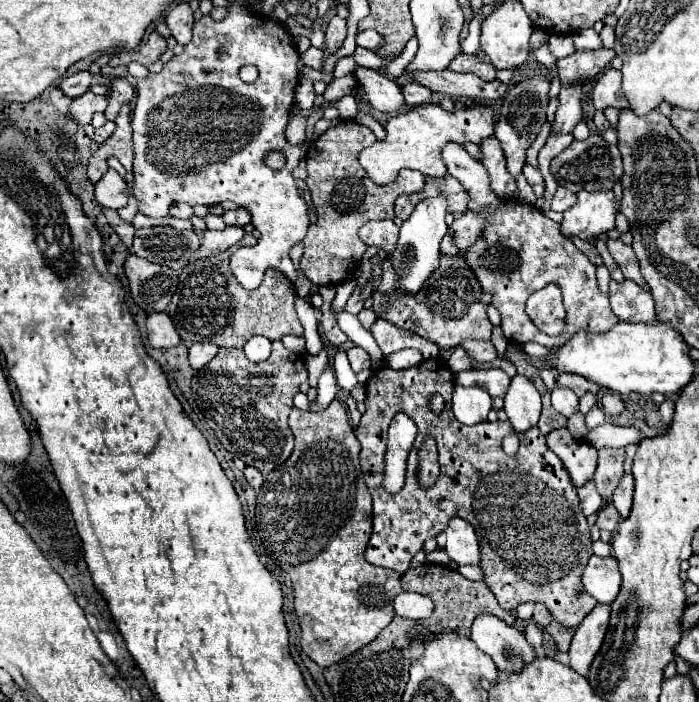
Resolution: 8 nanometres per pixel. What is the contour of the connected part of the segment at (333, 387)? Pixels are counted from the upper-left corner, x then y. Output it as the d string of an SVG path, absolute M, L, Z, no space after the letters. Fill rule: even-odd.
M327 367L327 371L319 377L319 385L317 385L317 399L309 403L309 411L323 411L327 409L327 405L335 399L337 393L337 381L333 375L333 369Z

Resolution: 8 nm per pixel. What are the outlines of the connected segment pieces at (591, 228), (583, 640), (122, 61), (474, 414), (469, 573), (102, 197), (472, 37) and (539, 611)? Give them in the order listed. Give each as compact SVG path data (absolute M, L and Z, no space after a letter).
M579 191L577 201L563 213L561 233L567 239L581 237L583 241L593 241L597 235L603 235L615 229L615 195L613 191L587 193Z
M597 605L591 615L585 617L585 621L575 629L571 647L569 647L569 665L583 677L589 673L589 665L599 651L607 625L609 625L609 605Z
M153 31L147 37L147 41L139 47L139 51L125 51L125 53L113 55L111 61L109 61L109 65L117 67L117 65L129 65L133 61L139 61L141 65L151 65L151 63L155 63L163 55L163 51L167 49L165 45L167 45L165 37L161 37L159 33Z
M455 385L453 413L463 425L475 425L475 423L487 421L487 413L491 411L491 405L493 405L493 399L483 387Z
M465 565L465 567L459 567L457 571L459 571L463 577L473 579L473 581L481 581L481 579L483 579L483 571L481 571L479 565Z
M109 169L95 185L95 201L101 207L121 209L127 205L127 197L127 183L115 169Z
M498 1L493 4L483 5L479 15L474 15L469 25L468 37L461 43L462 52L465 54L475 54L481 49L480 46L480 34L481 24L483 20L494 11L502 2Z
M537 603L537 605L535 605L535 611L533 611L533 617L531 617L531 623L539 625L539 629L545 629L551 621L553 621L553 617L551 617L551 613L547 611L547 607L541 605L541 603Z

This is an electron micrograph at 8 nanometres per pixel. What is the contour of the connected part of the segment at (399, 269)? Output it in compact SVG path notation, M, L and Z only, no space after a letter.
M433 197L417 203L411 217L401 225L397 249L393 251L393 267L399 277L401 289L409 293L417 293L423 287L423 283L429 279L429 275L439 267L437 265L439 243L447 233L445 215L447 215L447 197Z

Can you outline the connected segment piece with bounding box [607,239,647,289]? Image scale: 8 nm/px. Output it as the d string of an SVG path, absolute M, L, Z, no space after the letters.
M607 239L607 247L613 255L613 259L617 261L617 265L621 267L623 275L627 279L633 279L637 285L641 285L643 289L647 289L647 283L641 275L641 269L639 269L639 259L635 257L635 251L631 245L625 245L621 239Z

